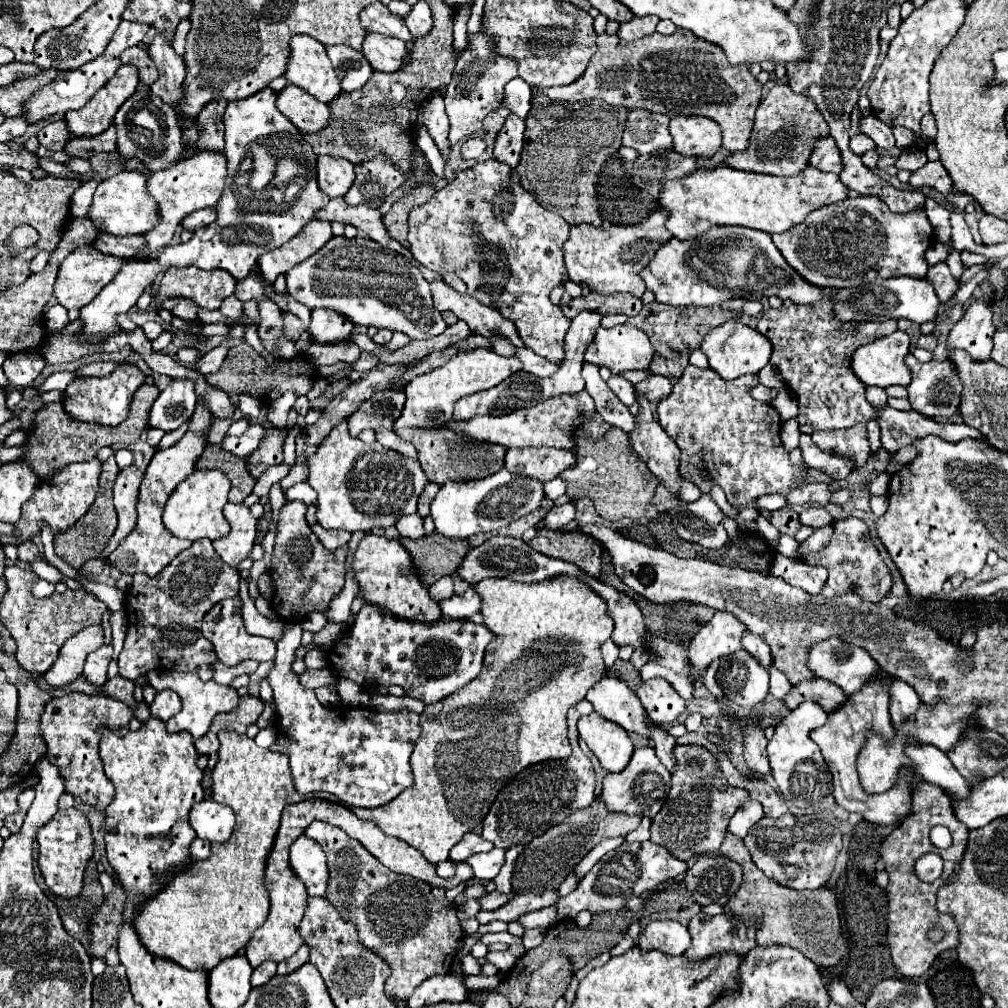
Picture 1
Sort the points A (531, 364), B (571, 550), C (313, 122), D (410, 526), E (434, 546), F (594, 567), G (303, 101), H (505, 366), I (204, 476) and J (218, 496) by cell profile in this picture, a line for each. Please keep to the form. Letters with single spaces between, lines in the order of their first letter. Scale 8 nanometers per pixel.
A
B F
C G
D
E
H
I J

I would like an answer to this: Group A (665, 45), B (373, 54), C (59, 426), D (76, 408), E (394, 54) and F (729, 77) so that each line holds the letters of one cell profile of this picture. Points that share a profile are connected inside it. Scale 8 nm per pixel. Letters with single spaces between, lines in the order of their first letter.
A F
B E
C
D

